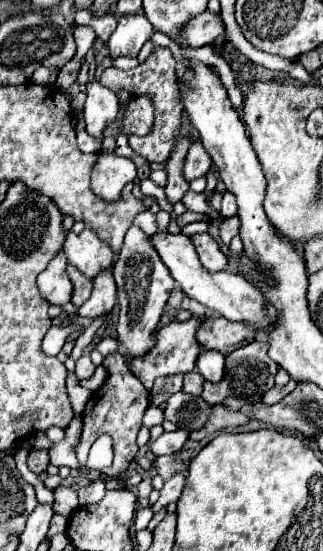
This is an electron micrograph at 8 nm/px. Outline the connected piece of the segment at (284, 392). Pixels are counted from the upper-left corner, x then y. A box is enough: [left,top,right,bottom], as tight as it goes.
[262,380,296,404]

